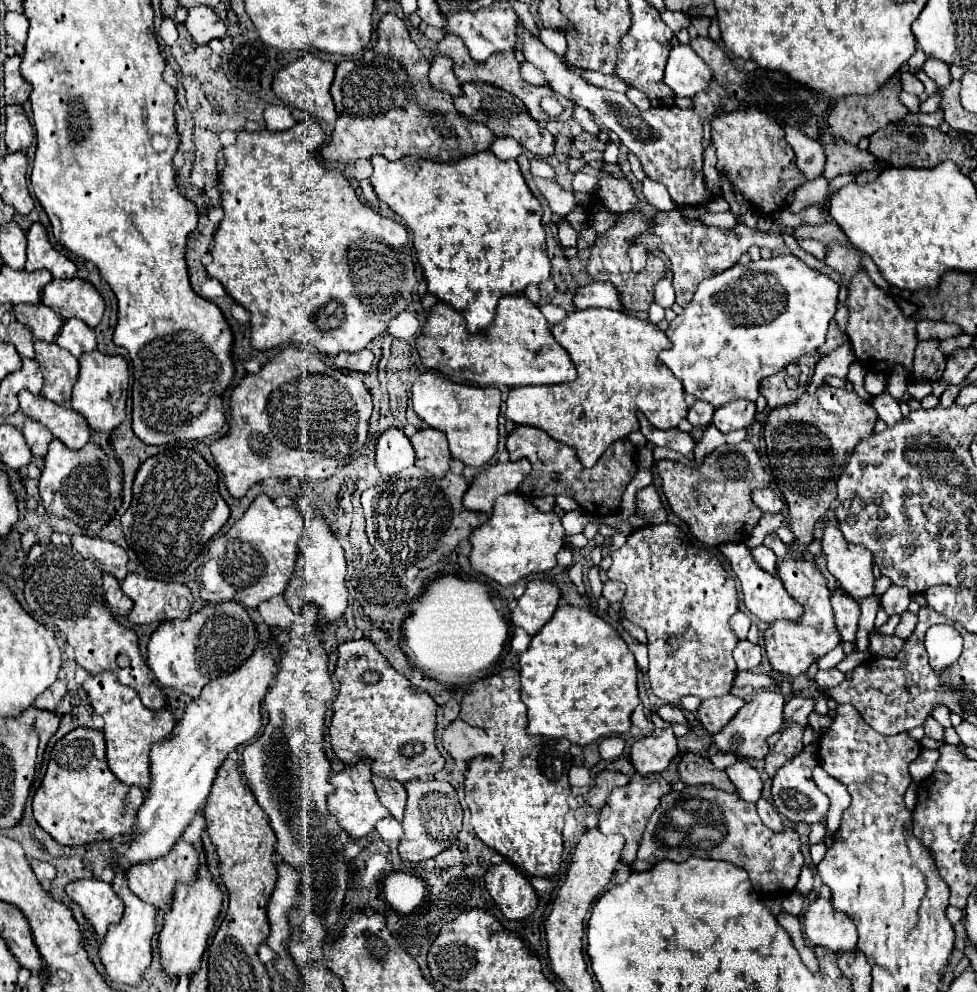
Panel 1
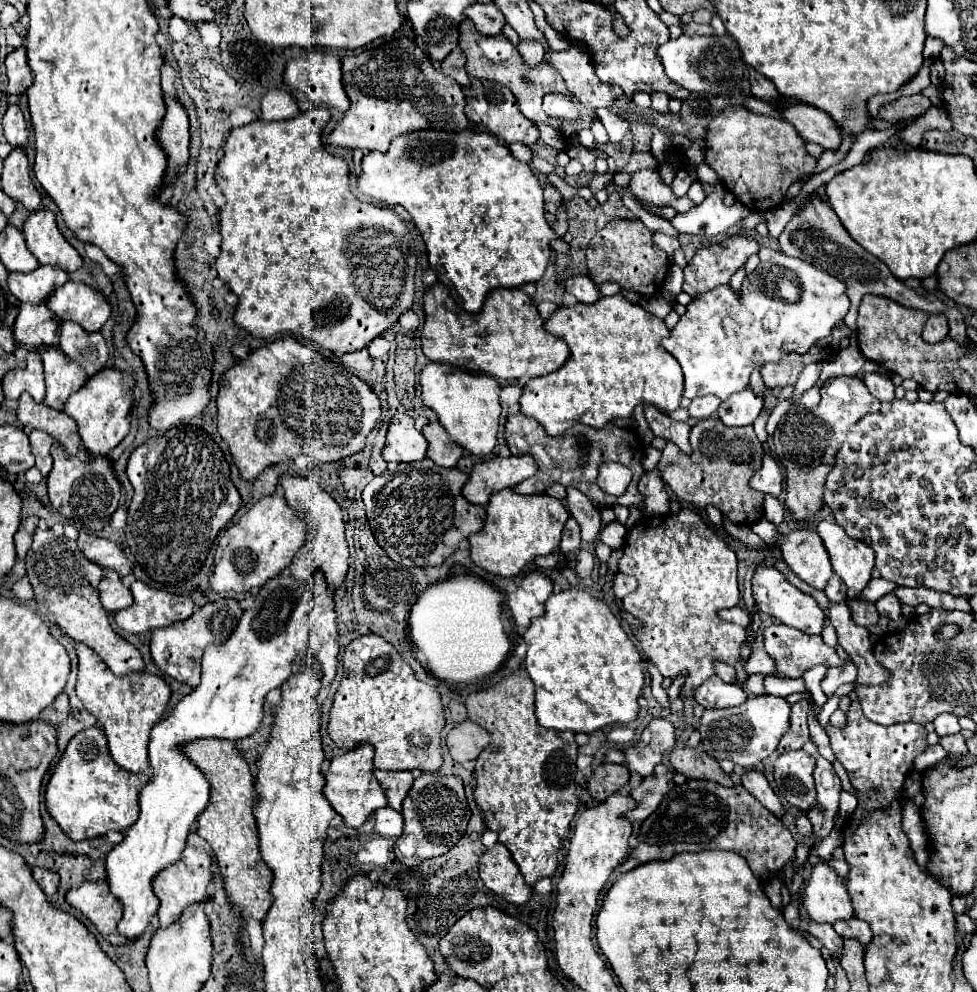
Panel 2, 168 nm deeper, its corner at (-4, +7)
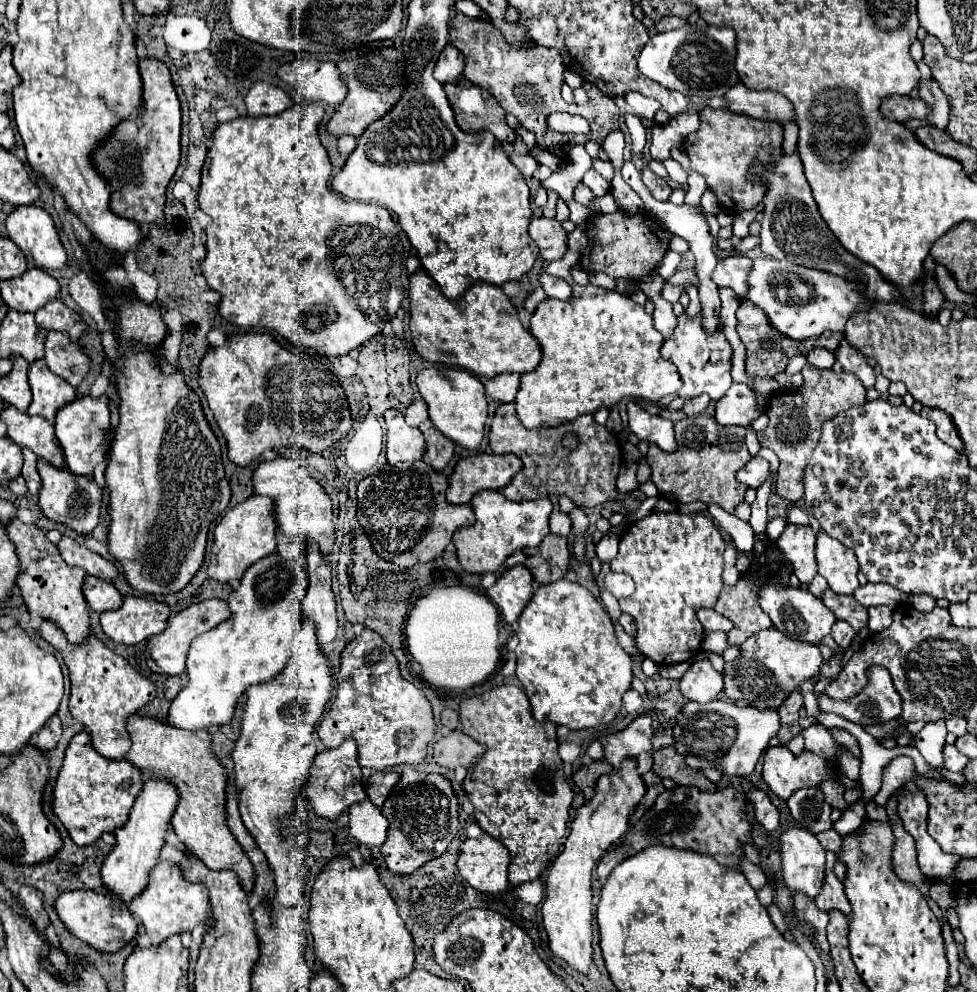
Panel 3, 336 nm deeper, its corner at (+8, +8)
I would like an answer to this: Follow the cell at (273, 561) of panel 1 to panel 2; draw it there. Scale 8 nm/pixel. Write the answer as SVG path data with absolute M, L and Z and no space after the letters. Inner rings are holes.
M265 496L221 534L211 572L211 586L217 592L249 592L251 588L261 588L291 564L305 540L307 526L305 520L301 520L301 514L293 512L283 496Z

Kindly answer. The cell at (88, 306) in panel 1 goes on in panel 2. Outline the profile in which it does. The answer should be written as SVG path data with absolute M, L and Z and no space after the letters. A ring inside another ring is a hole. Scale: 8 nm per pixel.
M71 280L53 292L47 308L57 320L73 320L87 332L99 332L111 314L111 306L101 292Z

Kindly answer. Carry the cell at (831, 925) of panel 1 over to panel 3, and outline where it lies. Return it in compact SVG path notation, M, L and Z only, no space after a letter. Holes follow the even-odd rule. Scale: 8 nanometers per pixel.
M799 827L785 829L779 839L779 853L787 889L815 901L825 881L825 849L817 837Z

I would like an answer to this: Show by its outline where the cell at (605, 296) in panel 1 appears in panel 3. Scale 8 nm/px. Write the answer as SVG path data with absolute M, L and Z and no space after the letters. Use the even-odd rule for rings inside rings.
M541 273L541 279L539 281L541 281L545 293L549 297L553 297L553 299L565 301L565 299L569 299L573 295L571 285L563 277L555 277L555 275L549 275L549 273Z

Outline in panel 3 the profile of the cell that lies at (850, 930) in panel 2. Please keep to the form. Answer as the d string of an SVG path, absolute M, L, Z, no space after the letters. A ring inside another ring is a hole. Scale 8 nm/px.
M827 851L827 879L825 879L825 889L821 891L821 897L817 897L815 905L819 911L831 913L831 911L841 911L847 919L851 915L851 905L843 893L841 881L833 875L833 863L835 863L835 853Z

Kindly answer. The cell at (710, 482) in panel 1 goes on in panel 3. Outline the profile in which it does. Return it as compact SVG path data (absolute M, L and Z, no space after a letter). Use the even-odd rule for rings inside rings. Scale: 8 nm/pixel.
M709 415L683 417L675 423L675 435L679 449L675 453L665 453L659 447L649 447L647 463L651 465L651 481L659 489L663 499L673 503L717 503L727 513L733 513L745 499L747 485L735 479L737 469L747 465L751 459L745 447L745 427L723 427Z

